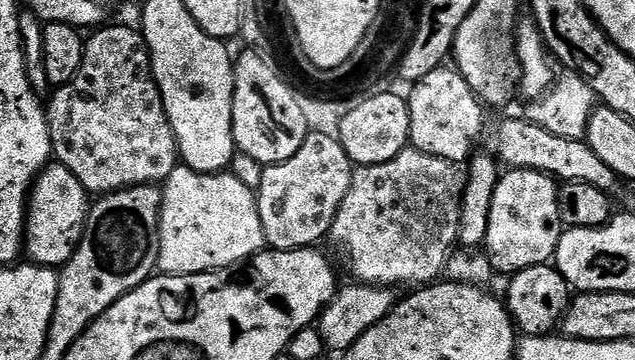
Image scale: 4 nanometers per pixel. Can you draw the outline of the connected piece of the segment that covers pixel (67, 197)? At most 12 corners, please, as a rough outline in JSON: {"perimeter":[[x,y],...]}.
{"perimeter":[[51,162],[30,190],[25,254],[65,267],[91,206],[84,185]]}

